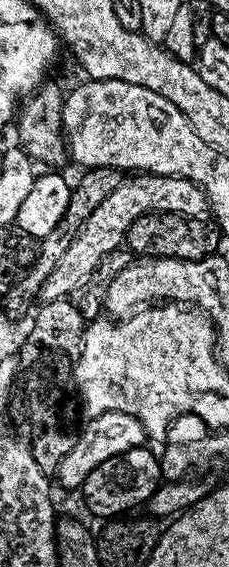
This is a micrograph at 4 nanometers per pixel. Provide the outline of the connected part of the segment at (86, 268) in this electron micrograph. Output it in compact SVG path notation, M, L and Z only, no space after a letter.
M141 171L127 177L130 177L127 181L126 178L119 180L116 191L112 191L112 195L108 195L108 199L104 199L104 203L100 203L100 207L92 211L88 219L84 219L84 227L76 231L76 239L72 239L68 251L64 251L60 263L52 267L52 275L48 275L48 279L42 284L40 297L43 302L69 298L70 294L98 269L104 255L125 242L128 227L132 227L136 219L149 213L175 213L181 217L201 217L207 212L206 192L195 181Z

